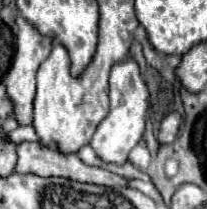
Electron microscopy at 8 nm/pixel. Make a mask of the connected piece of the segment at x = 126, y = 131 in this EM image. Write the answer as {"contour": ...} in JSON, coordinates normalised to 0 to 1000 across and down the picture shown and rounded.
{"contour":[[[633,282],[575,301],[536,330],[527,397],[536,397],[536,426],[527,426],[536,541],[478,589],[478,608],[469,608],[469,627],[440,665],[440,703],[469,732],[469,751],[488,751],[507,780],[594,789],[594,780],[614,780],[633,713],[691,656],[700,541],[720,522],[720,445],[710,445],[710,416],[700,416],[700,388],[671,349],[662,301],[633,292]]]}

